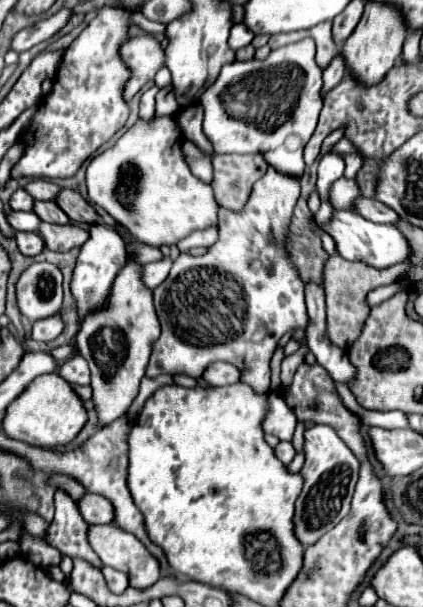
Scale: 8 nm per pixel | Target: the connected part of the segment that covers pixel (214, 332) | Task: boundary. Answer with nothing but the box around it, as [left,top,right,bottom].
[147,166,309,394]

